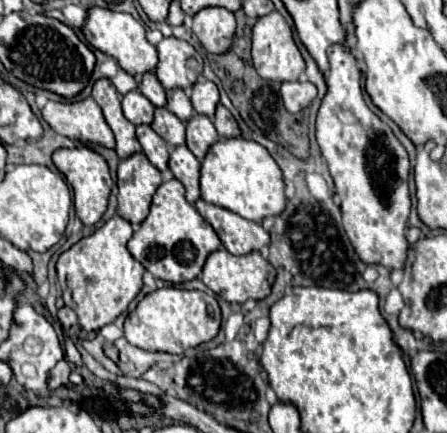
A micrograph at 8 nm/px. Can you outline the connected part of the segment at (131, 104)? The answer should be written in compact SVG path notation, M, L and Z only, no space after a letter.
M132 90L132 92L124 94L122 110L124 110L124 116L132 124L150 124L152 116L154 116L152 102L140 90Z

